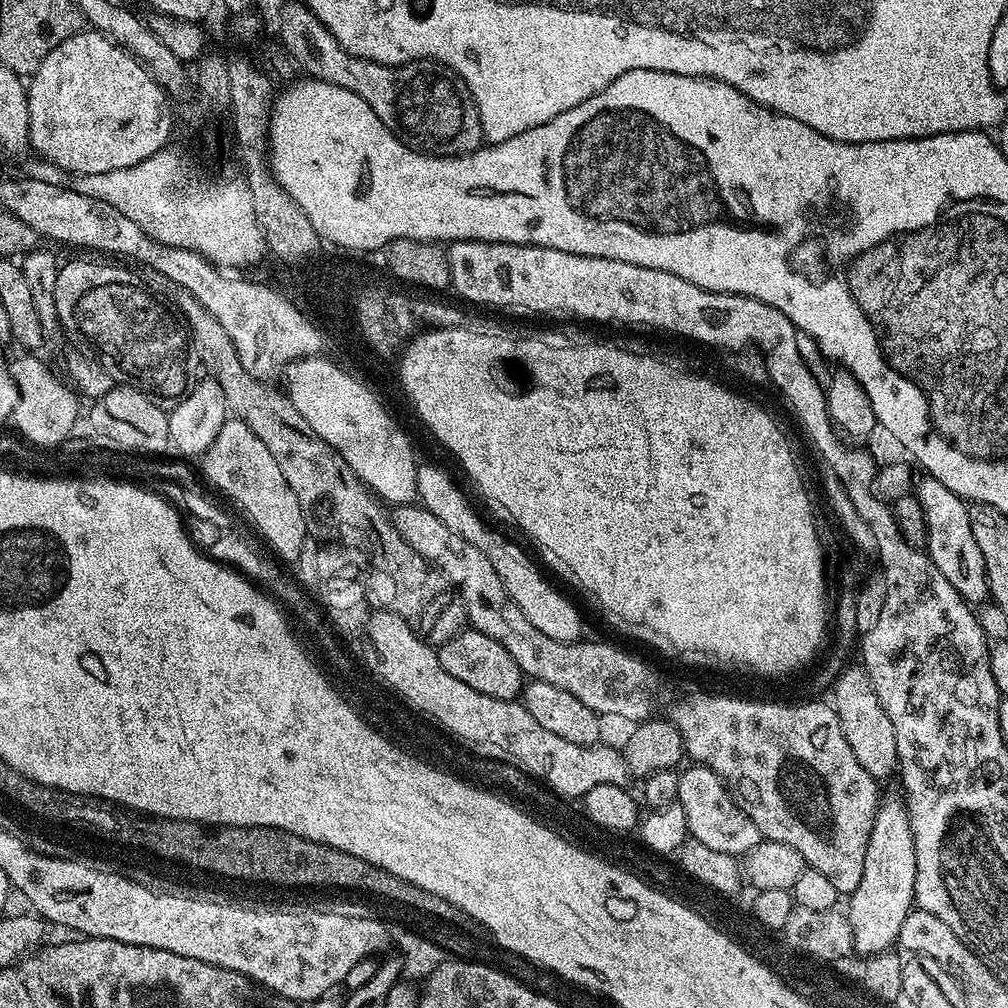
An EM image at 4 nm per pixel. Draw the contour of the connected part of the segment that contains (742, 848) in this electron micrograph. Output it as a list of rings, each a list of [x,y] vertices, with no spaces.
[[[693,763],[692,768],[679,773],[678,802],[686,814],[686,826],[691,839],[702,842],[709,850],[719,850],[737,858],[748,855],[761,842],[758,826],[741,810],[728,795],[728,788],[720,781],[718,774],[705,764]]]

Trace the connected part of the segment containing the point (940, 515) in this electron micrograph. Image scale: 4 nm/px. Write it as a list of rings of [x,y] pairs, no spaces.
[[[931,478],[917,483],[914,488],[917,499],[924,507],[925,530],[927,532],[926,551],[934,566],[942,570],[942,575],[958,590],[963,600],[984,602],[989,599],[986,566],[982,558],[982,550],[978,550],[978,542],[974,539],[974,530],[970,530],[970,514],[968,504],[961,500],[954,490],[942,486],[942,482]]]

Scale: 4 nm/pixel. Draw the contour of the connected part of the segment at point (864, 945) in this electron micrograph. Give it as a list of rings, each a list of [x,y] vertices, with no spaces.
[[[899,795],[896,796],[890,797],[889,800],[881,799],[879,801],[874,826],[870,830],[870,842],[866,846],[866,862],[862,866],[862,882],[858,882],[858,886],[847,897],[846,915],[852,931],[852,946],[861,957],[889,951],[899,941],[902,922],[906,922],[906,914],[914,911],[916,903],[914,834],[910,830],[907,803]]]

